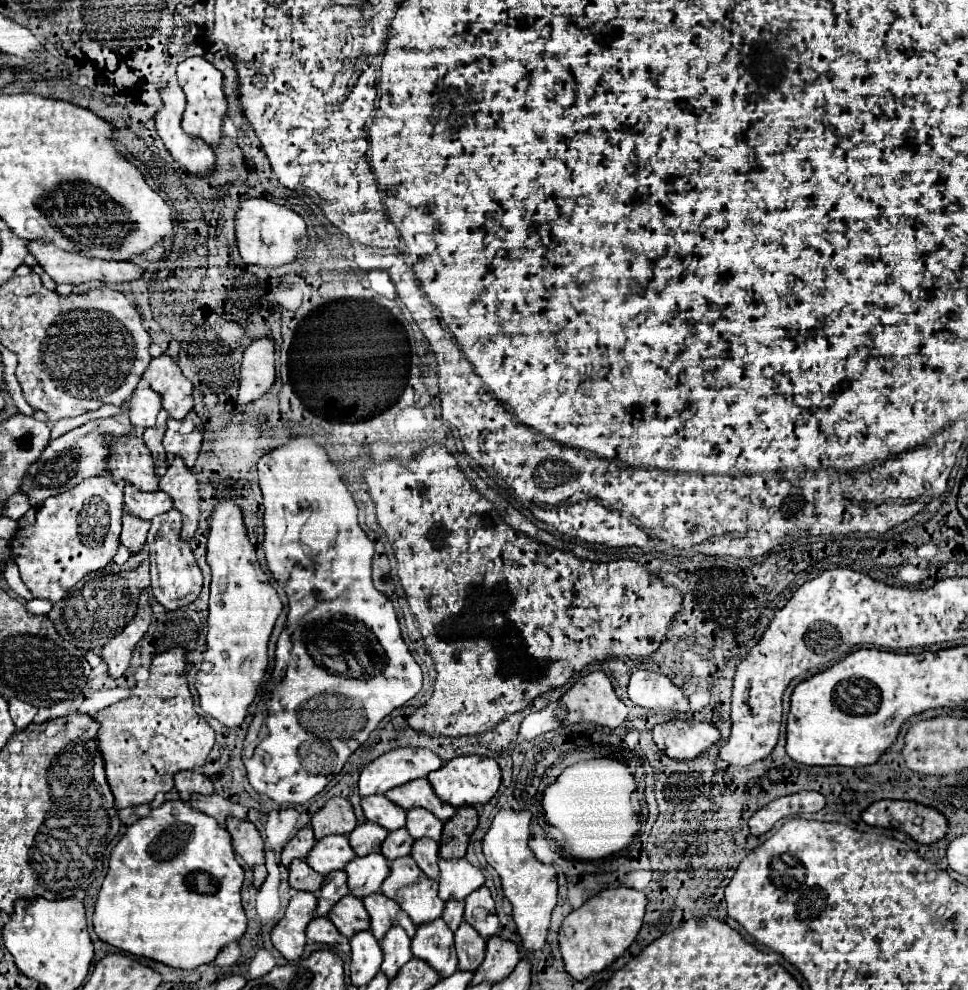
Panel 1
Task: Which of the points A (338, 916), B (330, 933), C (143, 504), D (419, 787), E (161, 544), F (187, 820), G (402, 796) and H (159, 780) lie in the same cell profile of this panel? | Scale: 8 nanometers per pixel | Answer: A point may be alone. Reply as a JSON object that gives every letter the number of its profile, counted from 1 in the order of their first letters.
{"A":1,"B":2,"C":3,"D":4,"E":5,"F":6,"G":4,"H":7}

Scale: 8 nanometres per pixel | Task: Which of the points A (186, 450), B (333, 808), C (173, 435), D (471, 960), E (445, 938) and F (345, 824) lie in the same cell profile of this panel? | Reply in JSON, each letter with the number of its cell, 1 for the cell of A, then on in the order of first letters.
{"A":1,"B":2,"C":1,"D":3,"E":4,"F":2}

